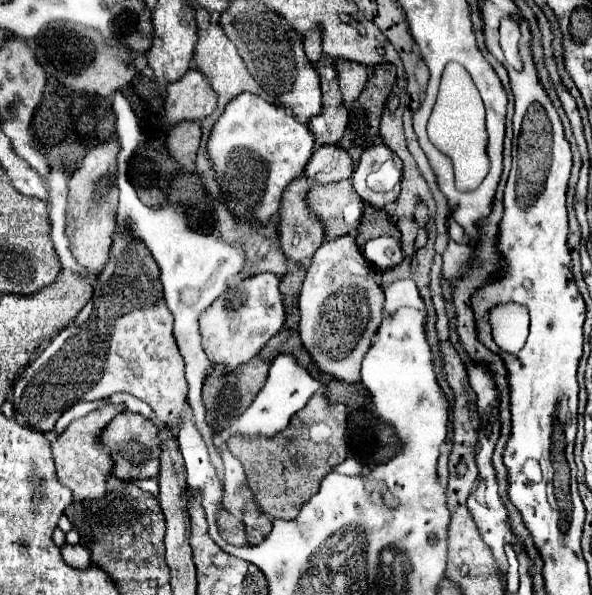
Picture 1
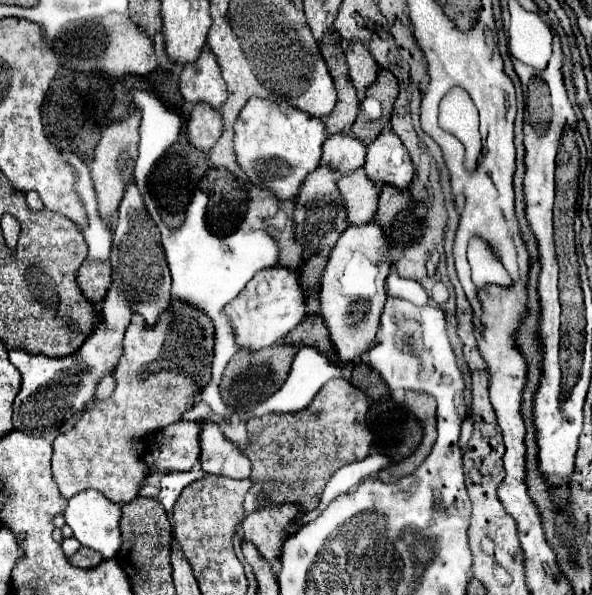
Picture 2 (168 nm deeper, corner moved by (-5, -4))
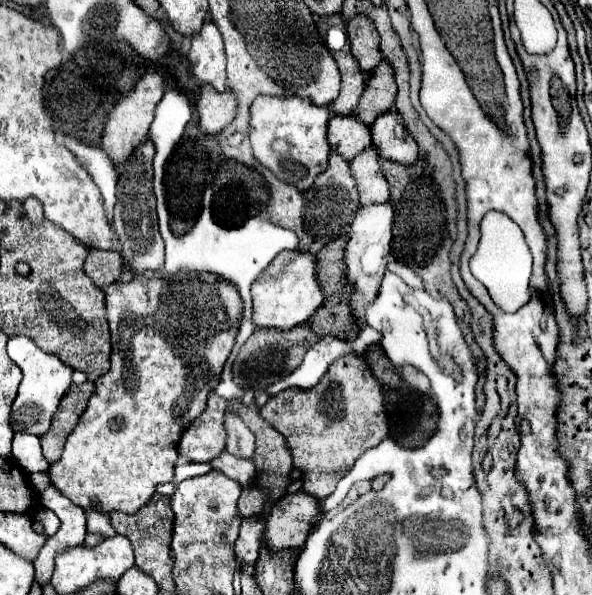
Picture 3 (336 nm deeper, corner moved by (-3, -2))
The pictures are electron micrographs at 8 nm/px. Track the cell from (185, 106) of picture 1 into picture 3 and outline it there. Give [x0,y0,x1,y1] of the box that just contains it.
[188,20,226,90]

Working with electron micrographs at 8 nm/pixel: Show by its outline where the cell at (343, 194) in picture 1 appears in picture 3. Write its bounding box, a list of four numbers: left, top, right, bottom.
[352,146,390,206]

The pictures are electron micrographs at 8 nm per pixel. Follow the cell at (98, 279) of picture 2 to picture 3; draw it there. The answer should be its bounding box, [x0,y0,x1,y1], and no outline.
[84,250,122,288]

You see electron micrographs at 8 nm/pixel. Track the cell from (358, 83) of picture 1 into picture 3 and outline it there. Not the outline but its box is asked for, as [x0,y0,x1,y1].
[346,16,382,72]

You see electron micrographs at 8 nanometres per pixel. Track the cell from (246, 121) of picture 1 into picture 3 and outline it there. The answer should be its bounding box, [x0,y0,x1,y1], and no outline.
[250,96,330,190]

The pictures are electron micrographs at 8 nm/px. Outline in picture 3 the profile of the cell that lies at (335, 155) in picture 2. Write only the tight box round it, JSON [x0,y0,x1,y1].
[328,116,372,160]

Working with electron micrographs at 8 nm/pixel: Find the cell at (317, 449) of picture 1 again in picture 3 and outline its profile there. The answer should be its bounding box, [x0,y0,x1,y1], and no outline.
[260,354,388,500]

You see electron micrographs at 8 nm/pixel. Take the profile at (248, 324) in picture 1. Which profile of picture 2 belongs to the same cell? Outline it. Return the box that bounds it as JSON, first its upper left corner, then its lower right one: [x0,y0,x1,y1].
[224,268,304,352]

